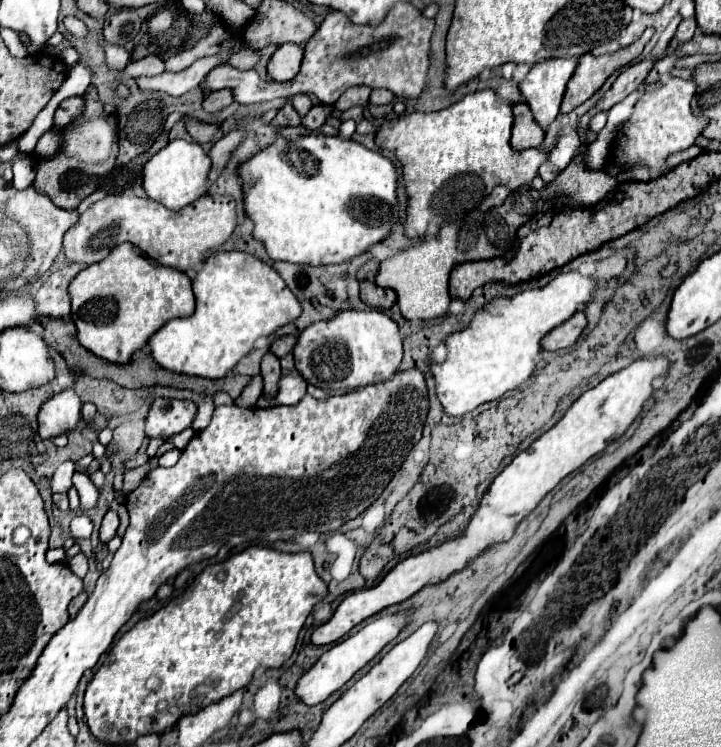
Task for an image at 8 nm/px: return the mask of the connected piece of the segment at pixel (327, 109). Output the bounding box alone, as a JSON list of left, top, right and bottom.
[301,106,333,132]

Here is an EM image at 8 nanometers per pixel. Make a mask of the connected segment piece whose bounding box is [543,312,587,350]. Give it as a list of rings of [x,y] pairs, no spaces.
[[[583,312],[575,314],[575,318],[569,318],[563,326],[557,326],[555,330],[551,330],[551,334],[547,334],[547,338],[543,338],[543,348],[545,350],[563,350],[569,348],[577,342],[577,338],[581,336],[581,332],[587,326],[587,318]]]

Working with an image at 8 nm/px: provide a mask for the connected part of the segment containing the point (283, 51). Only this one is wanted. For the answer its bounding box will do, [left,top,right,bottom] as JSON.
[267,44,303,82]

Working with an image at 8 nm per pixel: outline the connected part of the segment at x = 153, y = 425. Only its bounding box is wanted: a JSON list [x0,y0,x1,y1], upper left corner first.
[145,398,197,438]

